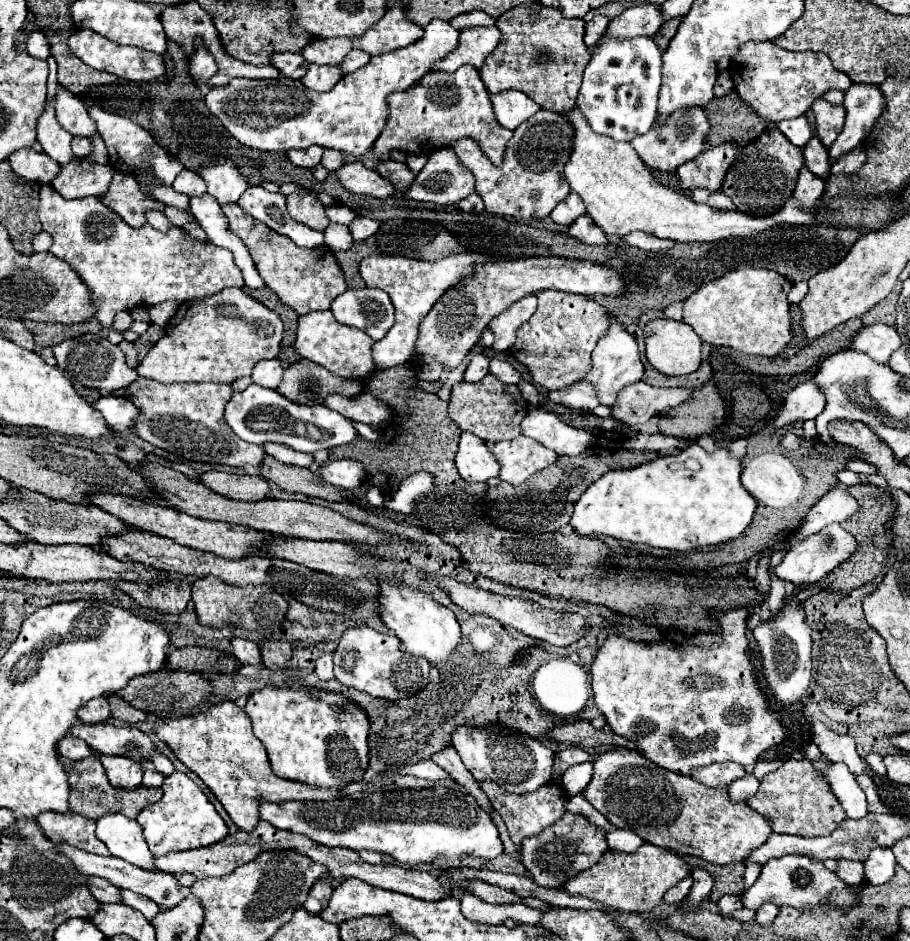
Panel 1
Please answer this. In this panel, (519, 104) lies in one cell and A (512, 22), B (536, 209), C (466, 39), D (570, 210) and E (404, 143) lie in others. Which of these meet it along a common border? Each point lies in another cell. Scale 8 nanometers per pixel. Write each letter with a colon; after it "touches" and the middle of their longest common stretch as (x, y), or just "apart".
A: touches (521, 91)
B: touches (527, 118)
C: apart
D: apart
E: touches (495, 115)

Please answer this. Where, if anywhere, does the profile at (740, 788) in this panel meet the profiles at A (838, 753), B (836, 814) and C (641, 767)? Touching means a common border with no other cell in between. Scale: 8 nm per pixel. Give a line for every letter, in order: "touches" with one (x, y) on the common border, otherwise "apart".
A: apart
B: touches (755, 792)
C: touches (731, 800)

